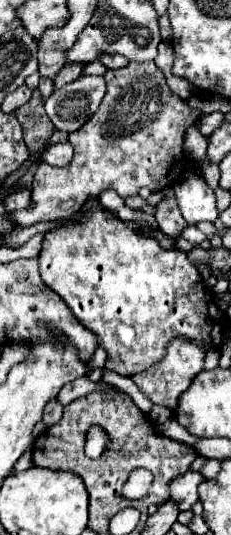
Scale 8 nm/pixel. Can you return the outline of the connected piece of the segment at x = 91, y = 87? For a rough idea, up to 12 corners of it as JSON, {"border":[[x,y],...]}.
{"border":[[80,76],[52,92],[46,114],[74,132],[98,110],[106,82]]}

